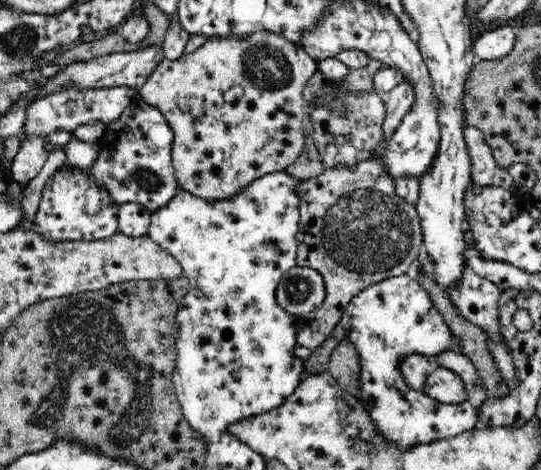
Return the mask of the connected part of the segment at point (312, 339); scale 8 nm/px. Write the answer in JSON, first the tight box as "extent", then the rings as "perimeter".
{"extent":[294,81,422,360],"perimeter":[[[402,81],[383,95],[382,148],[372,159],[354,166],[324,169],[322,174],[296,184],[296,193],[300,195],[296,262],[298,266],[318,270],[326,287],[326,299],[320,308],[298,322],[294,349],[298,358],[306,360],[330,336],[356,294],[385,278],[402,276],[419,258],[422,249],[420,215],[414,205],[396,195],[395,182],[386,173],[383,154],[383,148],[416,100],[412,81]]]}

